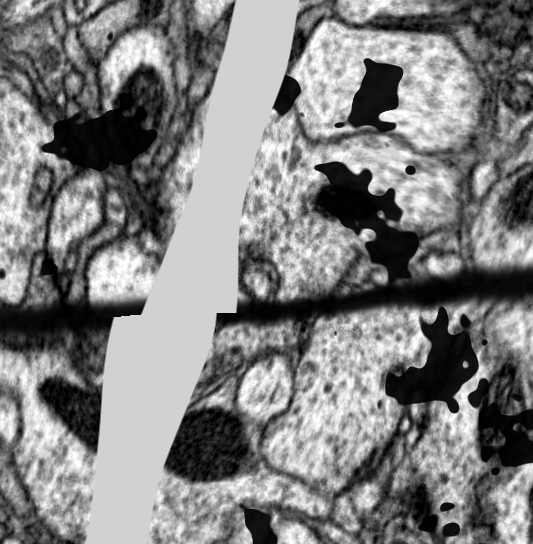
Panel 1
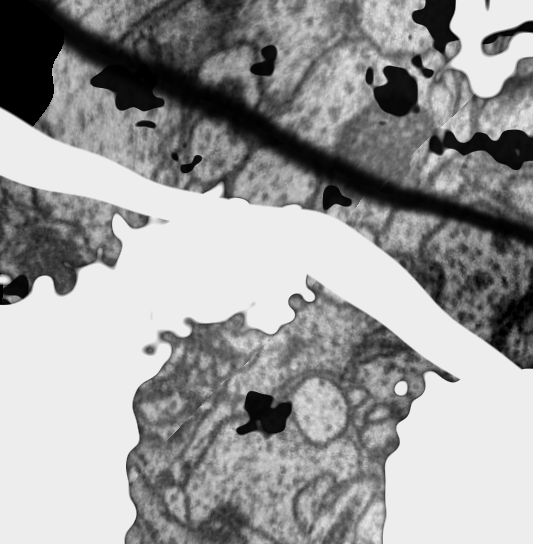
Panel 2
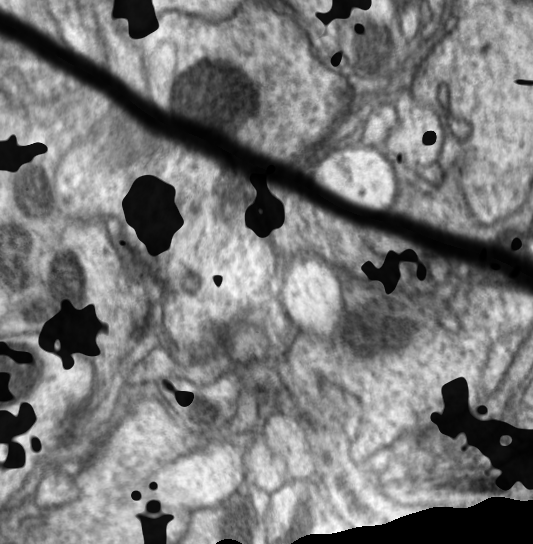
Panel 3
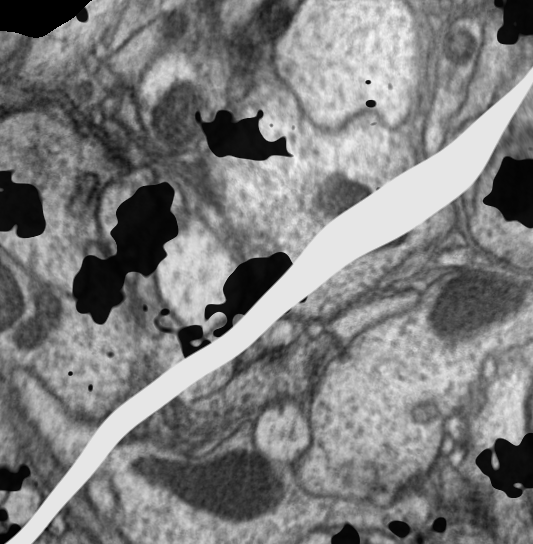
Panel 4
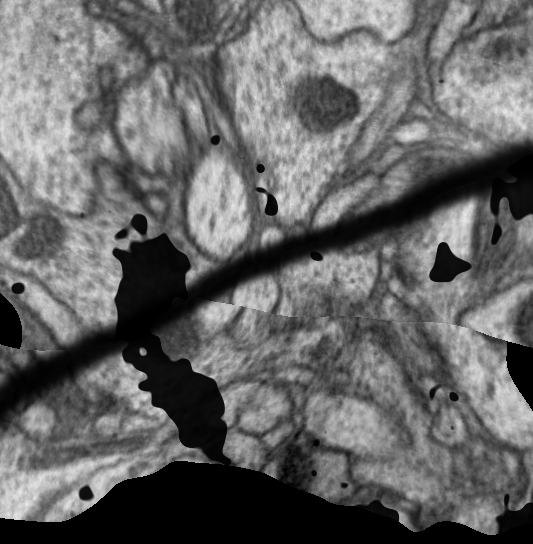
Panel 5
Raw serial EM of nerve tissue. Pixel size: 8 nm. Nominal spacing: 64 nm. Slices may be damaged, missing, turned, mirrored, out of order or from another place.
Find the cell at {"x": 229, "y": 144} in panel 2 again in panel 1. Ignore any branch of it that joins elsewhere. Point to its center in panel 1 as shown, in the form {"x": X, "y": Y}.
{"x": 80, "y": 206}

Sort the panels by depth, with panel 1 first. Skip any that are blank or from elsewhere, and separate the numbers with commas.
1, 4, 5, 3, 2

